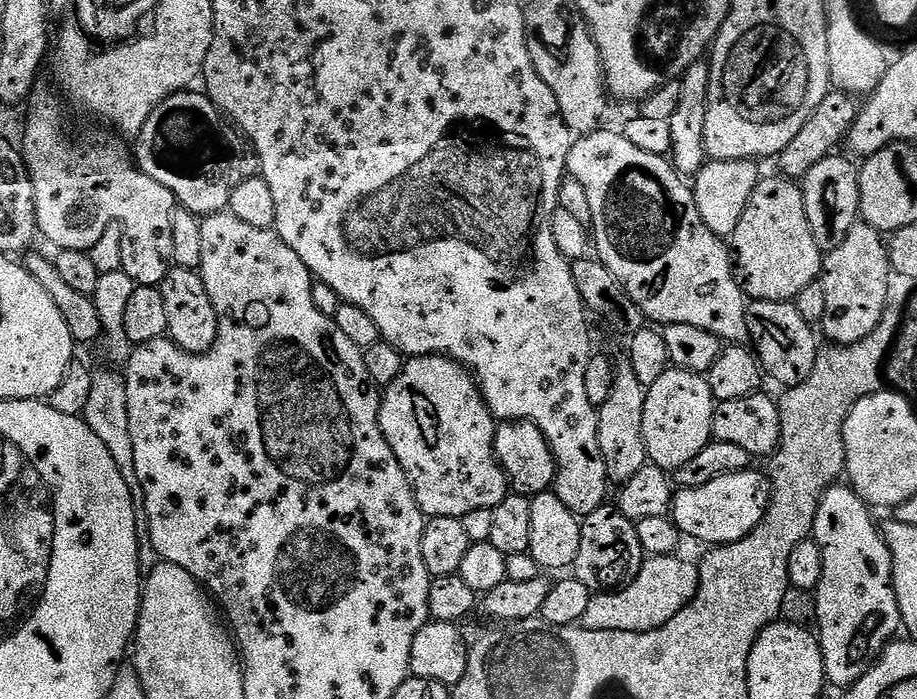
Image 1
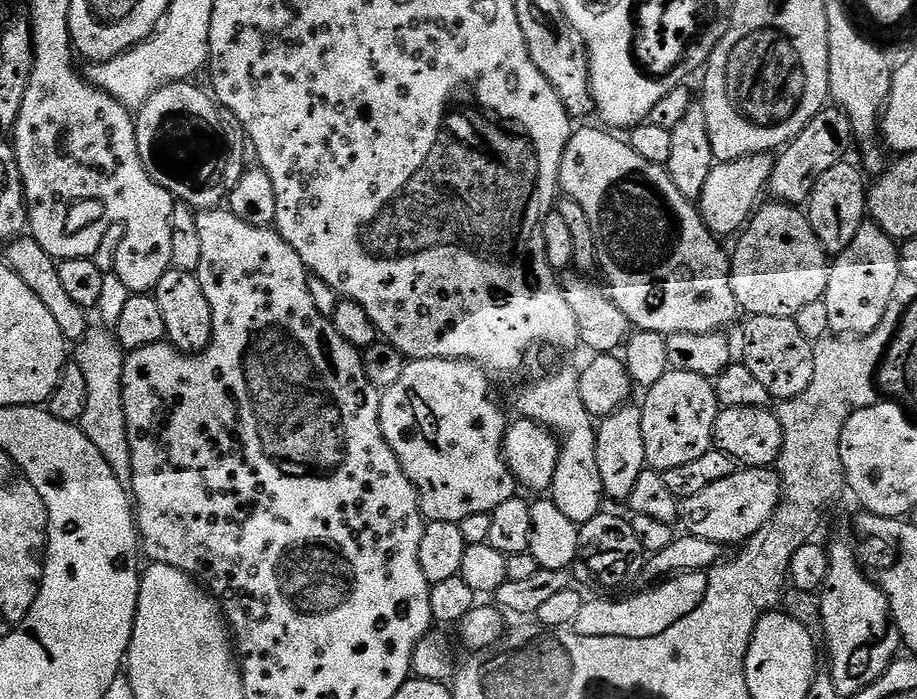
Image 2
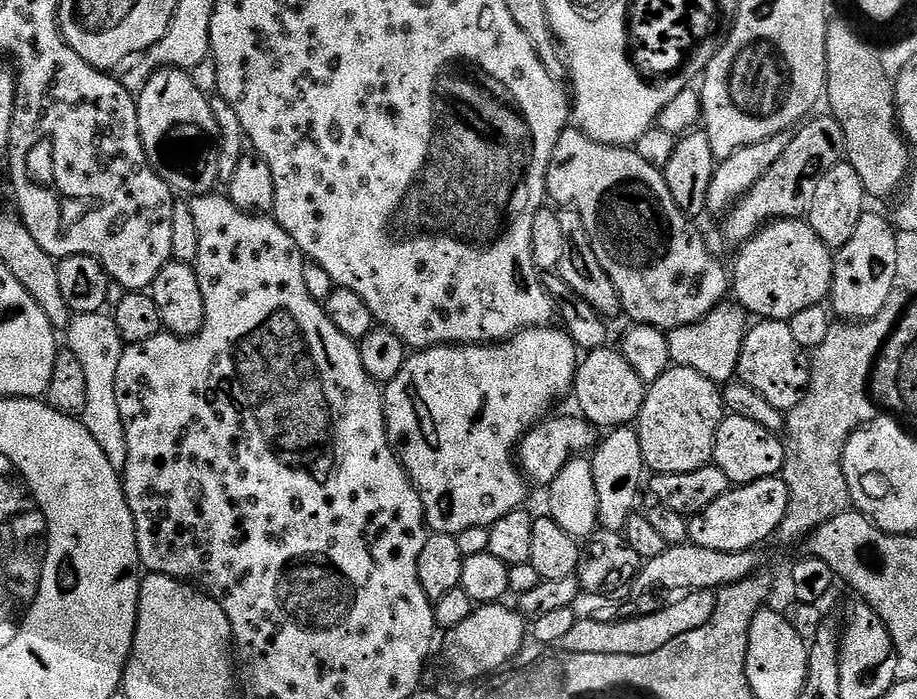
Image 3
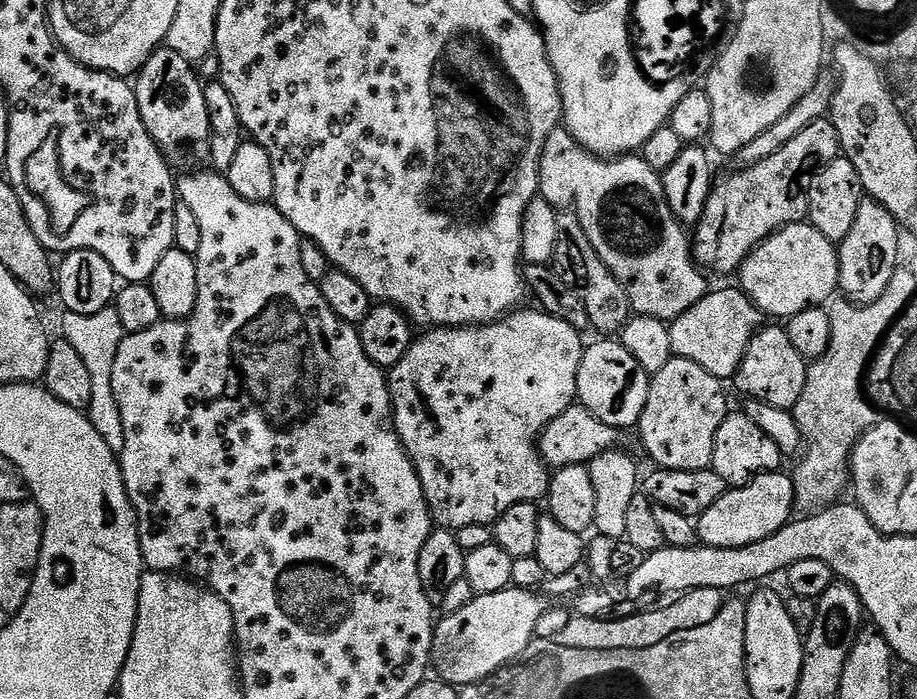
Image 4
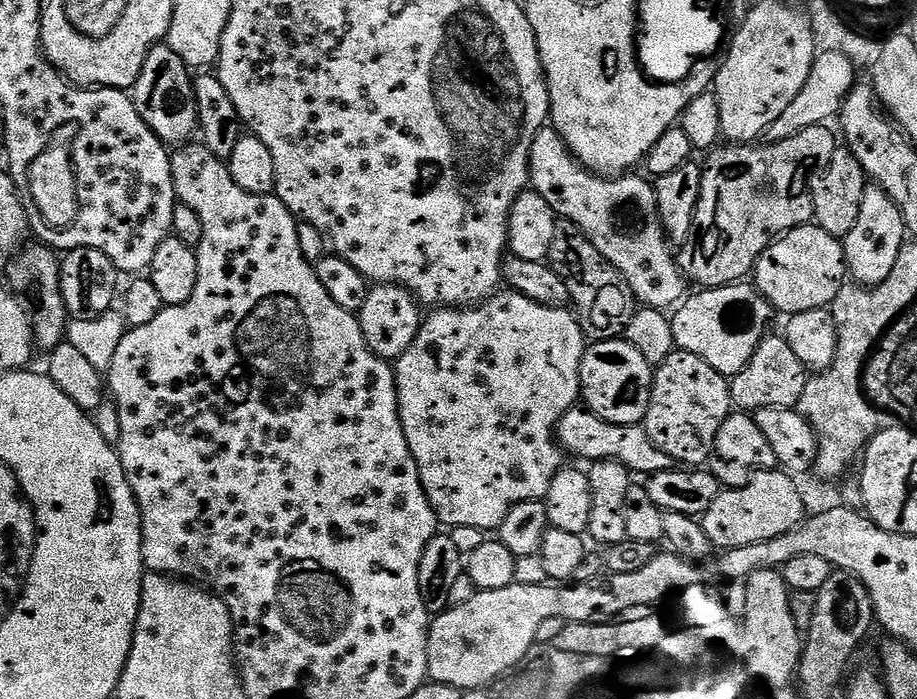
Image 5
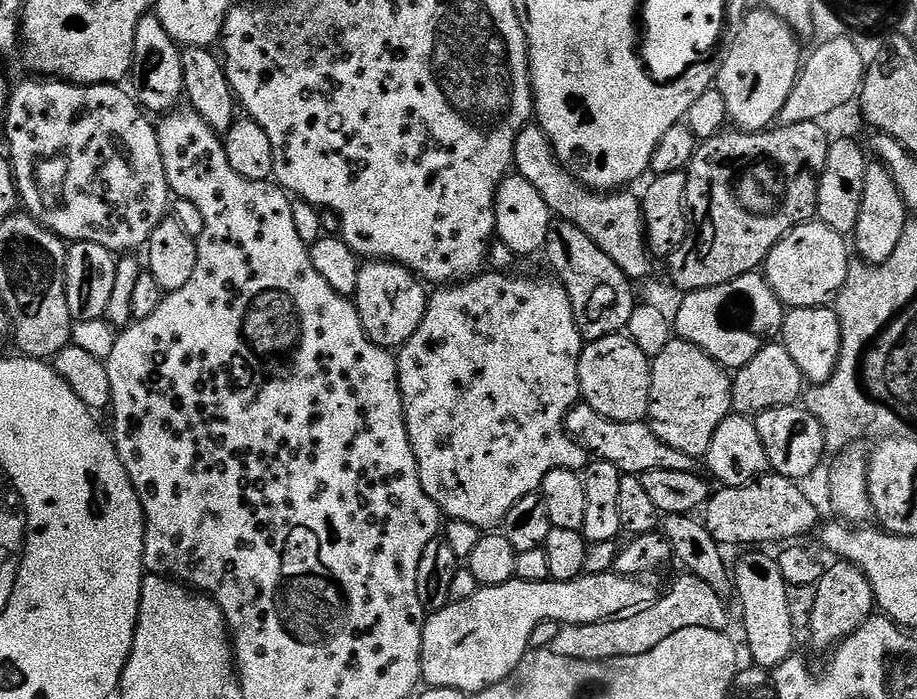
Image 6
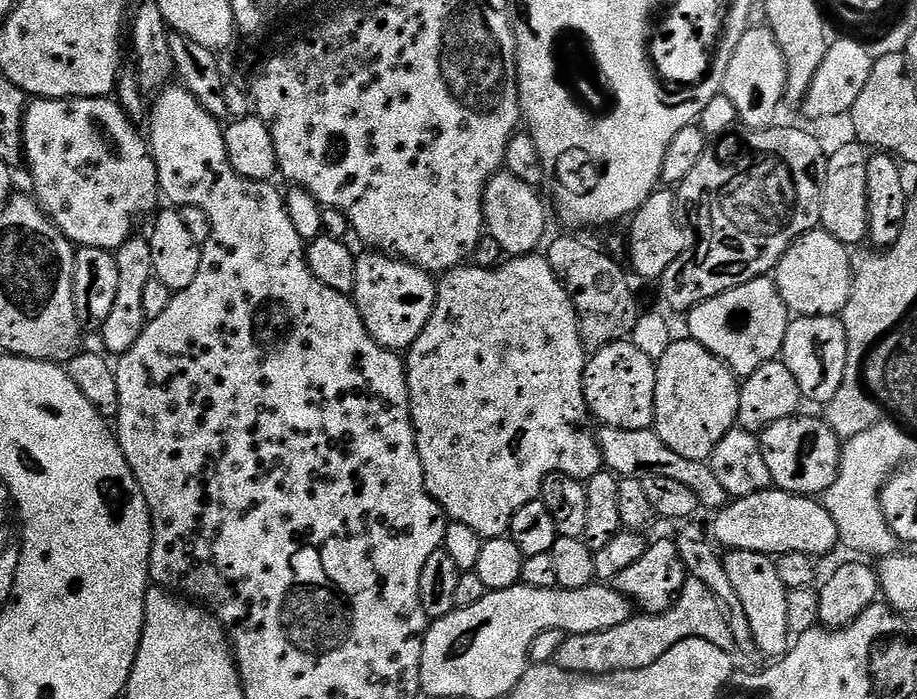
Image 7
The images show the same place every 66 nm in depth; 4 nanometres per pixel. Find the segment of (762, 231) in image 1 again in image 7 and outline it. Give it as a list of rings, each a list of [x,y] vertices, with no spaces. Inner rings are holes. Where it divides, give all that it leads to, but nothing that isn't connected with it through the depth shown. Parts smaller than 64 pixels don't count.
[[[813,230],[798,237],[774,269],[776,288],[789,313],[796,316],[835,316],[846,306],[852,289],[849,249],[829,232]]]

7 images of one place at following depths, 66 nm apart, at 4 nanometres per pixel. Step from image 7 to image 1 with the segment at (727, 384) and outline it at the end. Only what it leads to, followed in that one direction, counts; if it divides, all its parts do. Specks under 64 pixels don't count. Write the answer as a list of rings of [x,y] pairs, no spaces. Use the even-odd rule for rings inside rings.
[[[675,366],[667,368],[658,382],[646,388],[646,402],[642,410],[645,457],[669,474],[686,466],[690,458],[702,454],[707,444],[713,443],[712,419],[716,406],[708,381],[701,373]]]

